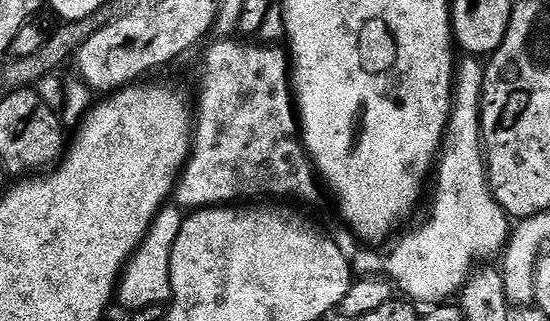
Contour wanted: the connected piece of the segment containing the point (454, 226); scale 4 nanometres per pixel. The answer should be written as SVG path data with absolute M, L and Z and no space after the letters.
M468 57L464 61L454 71L452 115L448 118L448 128L434 167L436 196L432 199L432 216L421 227L405 230L390 245L393 246L388 253L378 252L380 250L372 247L360 247L350 257L357 276L384 274L401 296L420 305L439 305L451 300L468 282L474 264L499 250L501 252L507 246L510 234L509 216L492 195L483 160L480 92L484 90L485 64L476 57Z

